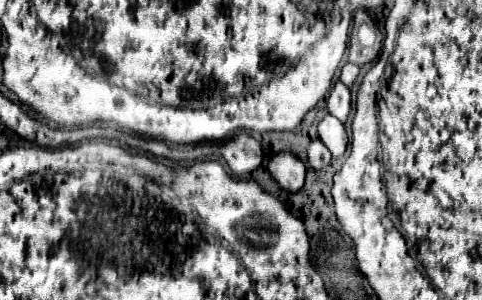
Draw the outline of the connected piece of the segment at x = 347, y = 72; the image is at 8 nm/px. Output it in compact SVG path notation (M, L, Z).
M346 63L346 65L342 67L342 73L340 73L340 81L342 81L344 85L352 87L352 85L354 85L354 81L356 81L356 77L358 77L358 73L360 73L360 67L358 67L358 65Z

